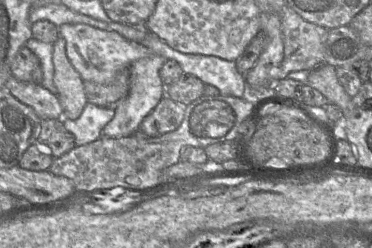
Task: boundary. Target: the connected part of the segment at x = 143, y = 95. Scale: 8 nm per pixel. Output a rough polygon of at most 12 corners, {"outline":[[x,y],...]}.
{"outline":[[158,54],[134,61],[102,136],[128,137],[166,95]]}

